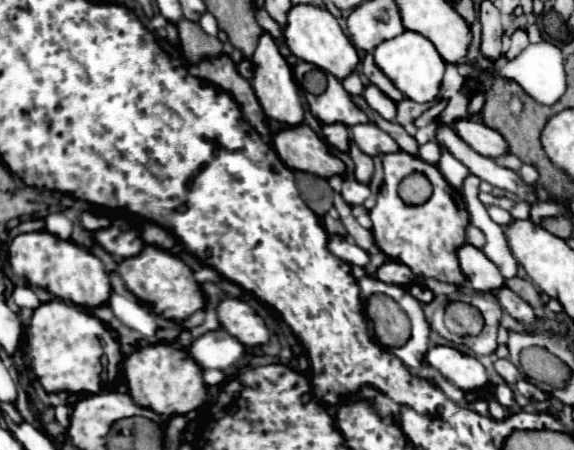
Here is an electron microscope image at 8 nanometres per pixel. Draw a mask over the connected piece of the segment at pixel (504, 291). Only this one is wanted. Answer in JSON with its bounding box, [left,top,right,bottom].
[497,287,535,325]

